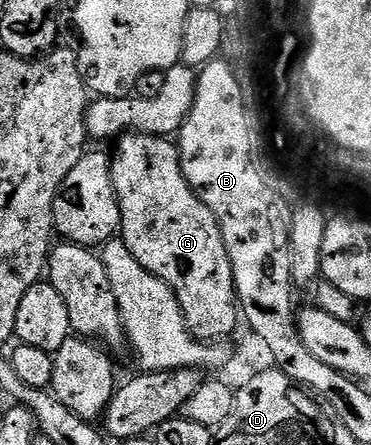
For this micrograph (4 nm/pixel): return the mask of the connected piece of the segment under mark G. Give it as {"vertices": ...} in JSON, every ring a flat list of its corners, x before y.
{"vertices":[[126,133,116,140,117,148,111,151,111,181,113,188,117,194,117,204,119,205,119,213,121,214,121,230,119,237,127,245,127,249,135,257,135,261,139,261,139,265,143,265,143,269,147,269,155,277,159,277,159,281,163,281,175,293,175,297,181,306,181,312,185,318,187,329,195,339,202,341,225,341,230,337,229,334,237,327,237,319,239,323,239,304,237,302,237,290,235,289,235,281,233,280,233,266,231,265,231,257,227,253,227,245,223,241,223,233,219,229,219,225,215,221,215,217,211,213,211,209,207,209,207,205,203,205,203,201,191,189,191,185,187,181,187,177,181,168,181,159,177,155,177,148,168,138,158,137,155,135,139,135,136,133]]}

